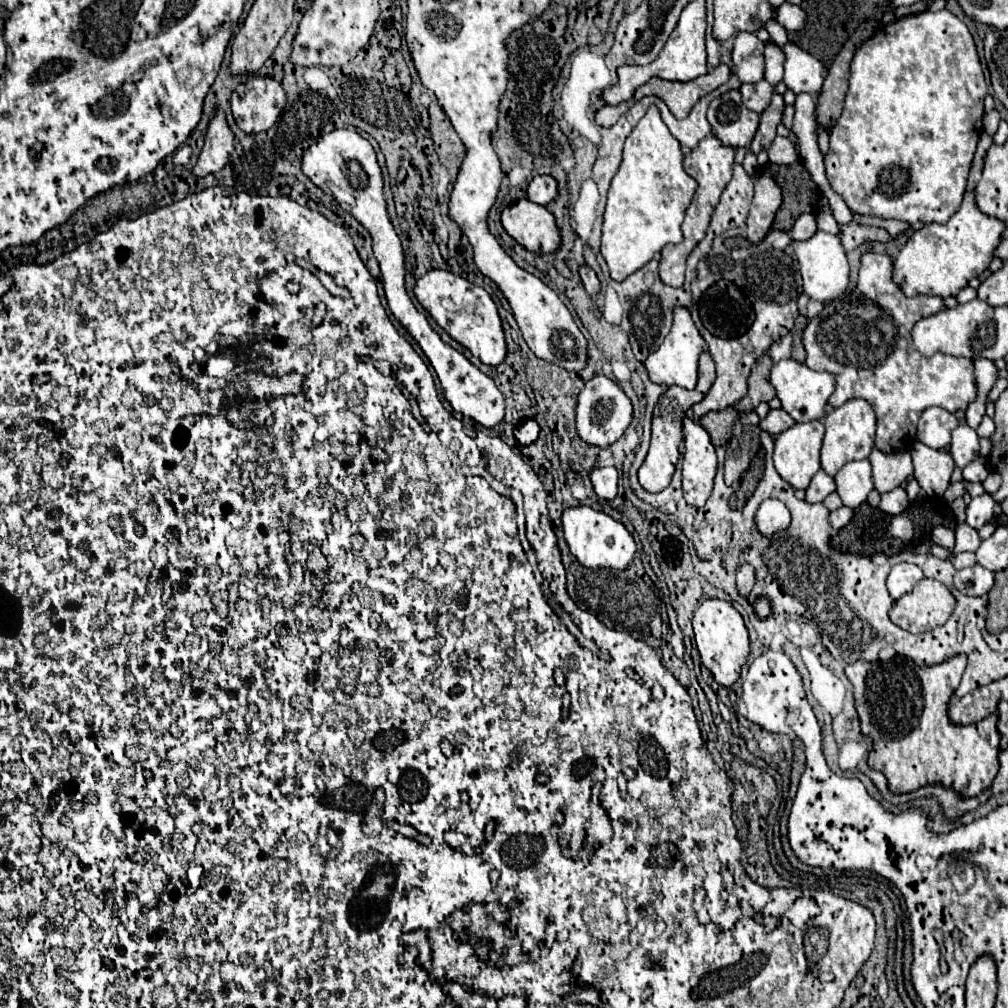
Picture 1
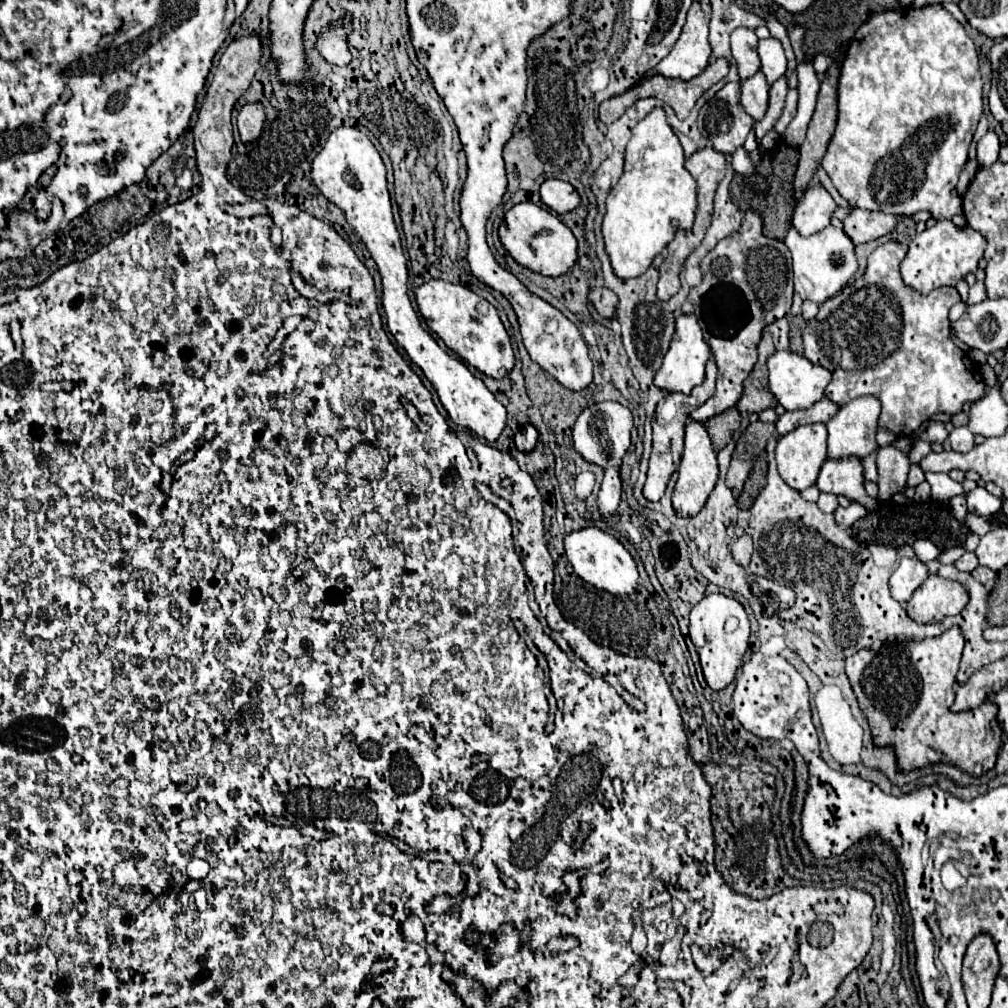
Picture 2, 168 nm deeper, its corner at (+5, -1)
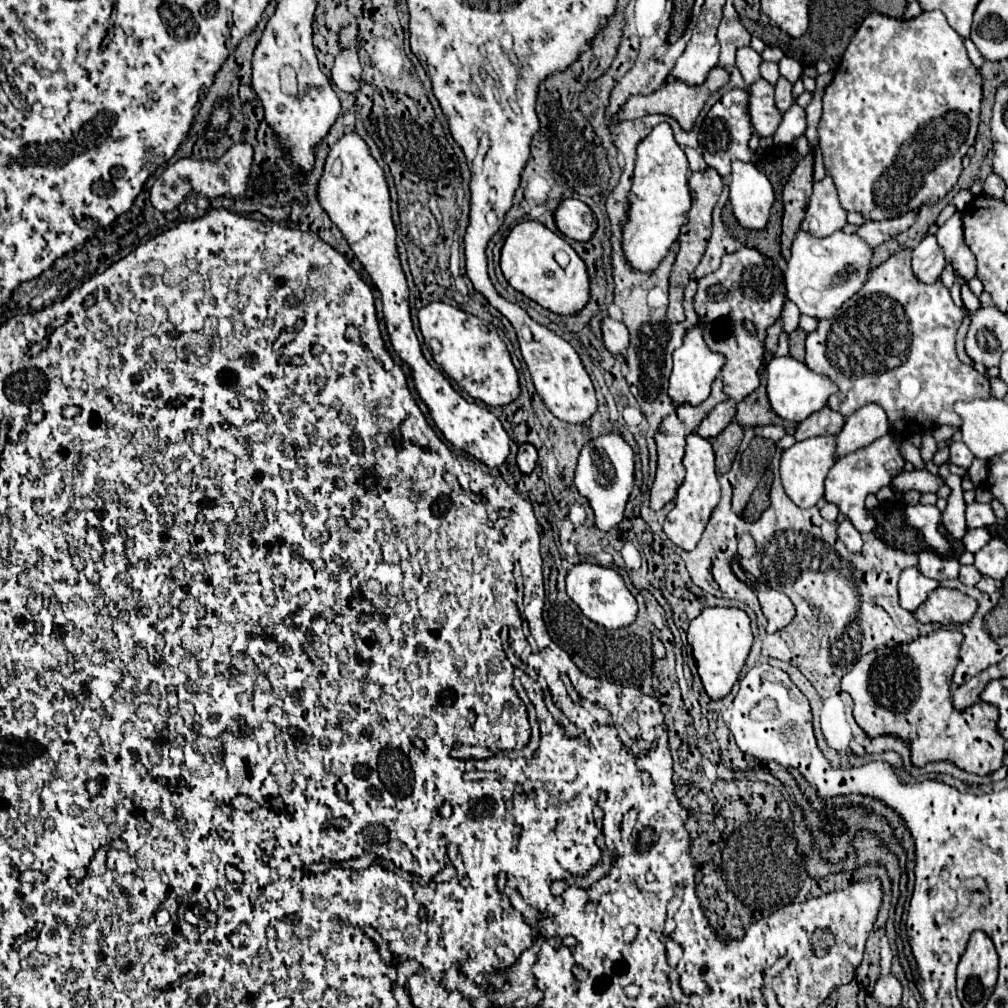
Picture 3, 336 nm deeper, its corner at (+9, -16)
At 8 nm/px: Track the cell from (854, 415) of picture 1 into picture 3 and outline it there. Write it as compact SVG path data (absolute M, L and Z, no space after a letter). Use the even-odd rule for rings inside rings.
M867 404L853 412L837 434L837 456L855 452L889 432L889 420L879 404Z

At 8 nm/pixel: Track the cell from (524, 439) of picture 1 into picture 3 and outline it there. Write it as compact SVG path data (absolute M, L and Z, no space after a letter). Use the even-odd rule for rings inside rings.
M521 444L519 454L517 454L517 466L523 474L531 474L537 462L537 450L533 444Z

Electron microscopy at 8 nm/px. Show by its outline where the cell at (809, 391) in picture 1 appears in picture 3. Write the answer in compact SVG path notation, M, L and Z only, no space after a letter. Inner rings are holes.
M775 356L767 364L767 394L771 400L771 408L777 416L785 420L803 422L813 412L819 412L827 404L827 398L835 392L837 392L837 386L829 376L813 372L811 368L807 368L807 364L791 356L783 356L783 358Z

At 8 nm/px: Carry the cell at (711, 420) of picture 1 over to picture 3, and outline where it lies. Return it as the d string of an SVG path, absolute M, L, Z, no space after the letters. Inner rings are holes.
M731 422L719 436L711 438L715 456L717 456L717 472L719 474L729 472L741 440L743 440L743 428L737 422Z

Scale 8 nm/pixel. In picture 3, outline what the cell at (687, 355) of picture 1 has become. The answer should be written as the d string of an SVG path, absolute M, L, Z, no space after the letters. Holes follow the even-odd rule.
M705 324L693 326L685 336L683 346L673 352L673 372L669 378L669 396L675 404L695 404L695 406L701 404L709 396L713 380L717 378L719 370L725 364L725 358L717 352L711 352L709 346L705 344L703 328Z

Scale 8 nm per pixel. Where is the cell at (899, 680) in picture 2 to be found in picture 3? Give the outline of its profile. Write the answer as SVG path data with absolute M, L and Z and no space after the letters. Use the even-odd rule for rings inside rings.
M939 628L909 644L873 650L843 676L841 686L853 698L855 720L869 738L893 734L909 740L915 766L951 760L967 772L985 776L1003 766L1005 738L997 730L999 712L993 704L977 702L961 712L953 706L949 686L961 642L961 632Z

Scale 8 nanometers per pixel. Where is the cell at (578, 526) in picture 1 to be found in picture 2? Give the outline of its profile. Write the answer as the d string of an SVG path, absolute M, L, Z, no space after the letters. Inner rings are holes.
M585 527L579 531L571 531L565 537L565 553L569 563L573 565L573 571L587 583L595 585L597 589L605 589L615 595L631 593L639 583L637 565L631 557L631 553L615 539L611 533L601 531L597 527Z

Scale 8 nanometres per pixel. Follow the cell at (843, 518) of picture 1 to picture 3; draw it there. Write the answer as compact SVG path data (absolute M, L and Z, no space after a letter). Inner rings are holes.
M849 520L841 522L837 532L839 532L839 538L843 540L843 544L845 544L851 552L861 552L861 548L863 548L863 538L861 538L861 534L857 532L857 528L855 528Z

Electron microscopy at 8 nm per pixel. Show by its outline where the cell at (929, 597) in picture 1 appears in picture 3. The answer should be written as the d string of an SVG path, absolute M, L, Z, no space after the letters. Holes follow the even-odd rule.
M937 588L931 596L915 610L919 622L933 622L933 624L963 624L973 618L977 612L977 600L971 596L951 590L951 588Z

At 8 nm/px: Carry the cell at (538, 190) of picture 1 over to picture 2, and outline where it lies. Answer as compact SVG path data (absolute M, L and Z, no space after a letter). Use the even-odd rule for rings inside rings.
M547 179L539 187L539 197L541 203L547 205L549 209L557 213L567 213L573 211L579 205L579 195L571 187L571 183L561 181L561 179Z

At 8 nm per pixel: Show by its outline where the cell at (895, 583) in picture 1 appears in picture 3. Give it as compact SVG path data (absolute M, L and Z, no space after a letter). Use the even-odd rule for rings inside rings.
M907 568L899 580L899 602L905 610L915 612L935 588L939 588L937 580L923 576L917 568Z

